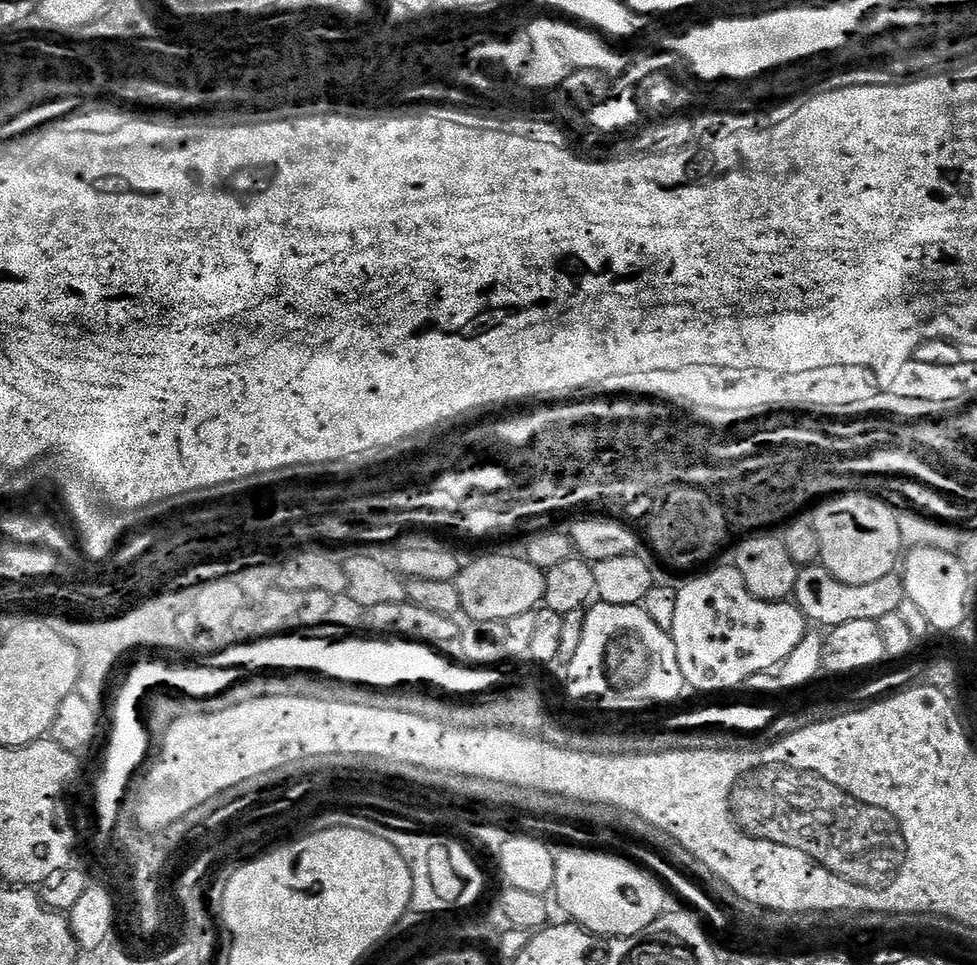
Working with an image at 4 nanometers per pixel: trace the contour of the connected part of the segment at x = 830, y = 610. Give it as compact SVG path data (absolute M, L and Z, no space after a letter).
M804 566L796 573L796 585L792 591L794 603L800 609L805 620L824 630L831 630L838 626L846 626L846 622L879 622L886 618L886 614L898 612L904 594L904 577L899 571L885 574L874 582L865 582L863 586L850 586L846 582L838 582L823 566Z

